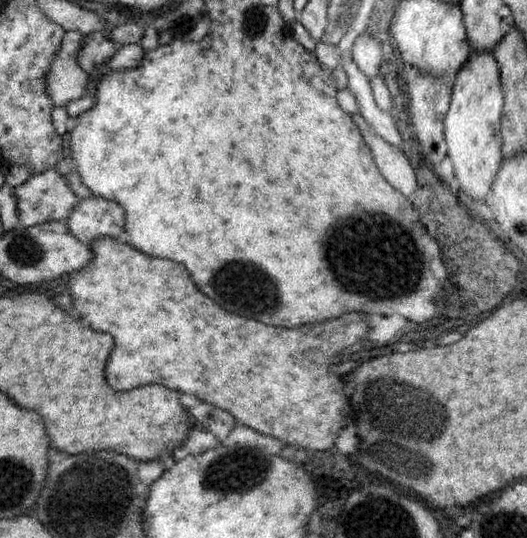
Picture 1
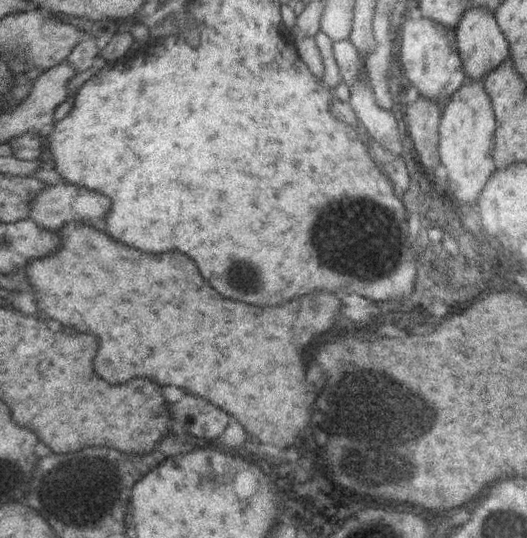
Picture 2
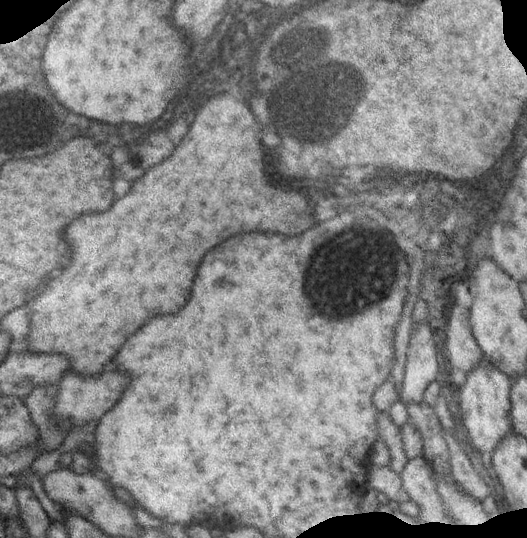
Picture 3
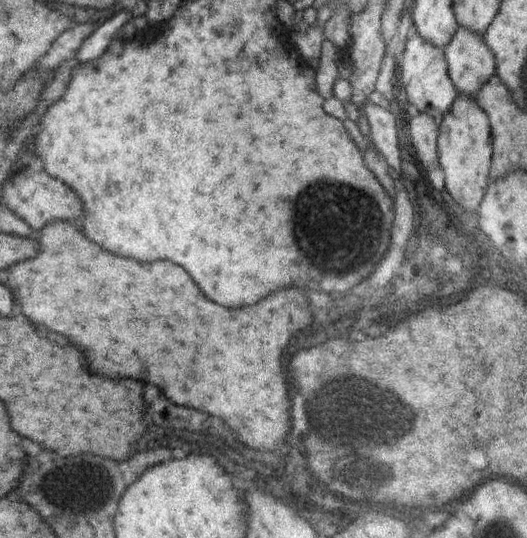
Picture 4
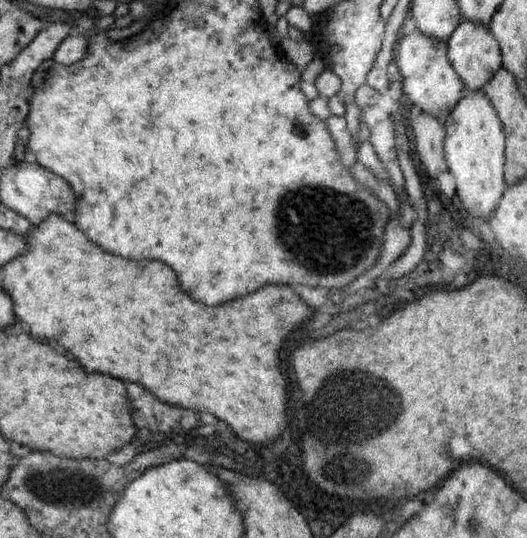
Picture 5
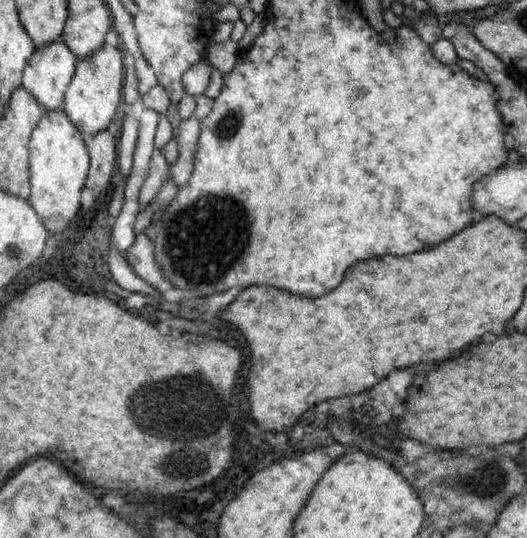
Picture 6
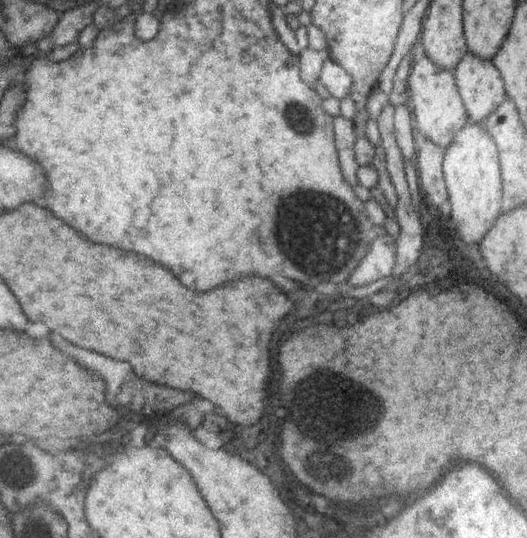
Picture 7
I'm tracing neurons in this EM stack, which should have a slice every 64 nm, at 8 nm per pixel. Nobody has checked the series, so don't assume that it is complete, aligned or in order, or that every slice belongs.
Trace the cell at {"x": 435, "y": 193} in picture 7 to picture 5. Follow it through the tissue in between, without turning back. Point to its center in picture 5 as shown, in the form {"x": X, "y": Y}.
{"x": 427, "y": 132}

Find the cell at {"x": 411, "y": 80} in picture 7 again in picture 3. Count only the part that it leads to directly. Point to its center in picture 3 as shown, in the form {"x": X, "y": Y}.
{"x": 485, "y": 402}

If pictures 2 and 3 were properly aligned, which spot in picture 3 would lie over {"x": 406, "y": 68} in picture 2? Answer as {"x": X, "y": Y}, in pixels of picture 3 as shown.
{"x": 466, "y": 413}

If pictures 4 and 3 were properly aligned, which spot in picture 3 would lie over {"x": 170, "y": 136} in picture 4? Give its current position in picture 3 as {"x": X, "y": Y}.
{"x": 214, "y": 425}

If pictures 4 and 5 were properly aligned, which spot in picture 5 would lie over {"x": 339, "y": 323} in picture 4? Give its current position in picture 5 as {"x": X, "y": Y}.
{"x": 351, "y": 318}

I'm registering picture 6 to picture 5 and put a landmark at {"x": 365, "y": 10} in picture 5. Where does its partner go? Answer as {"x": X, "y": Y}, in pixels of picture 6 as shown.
{"x": 154, "y": 8}

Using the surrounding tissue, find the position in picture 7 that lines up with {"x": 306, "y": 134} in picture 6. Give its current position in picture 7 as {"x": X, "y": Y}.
{"x": 224, "y": 130}

